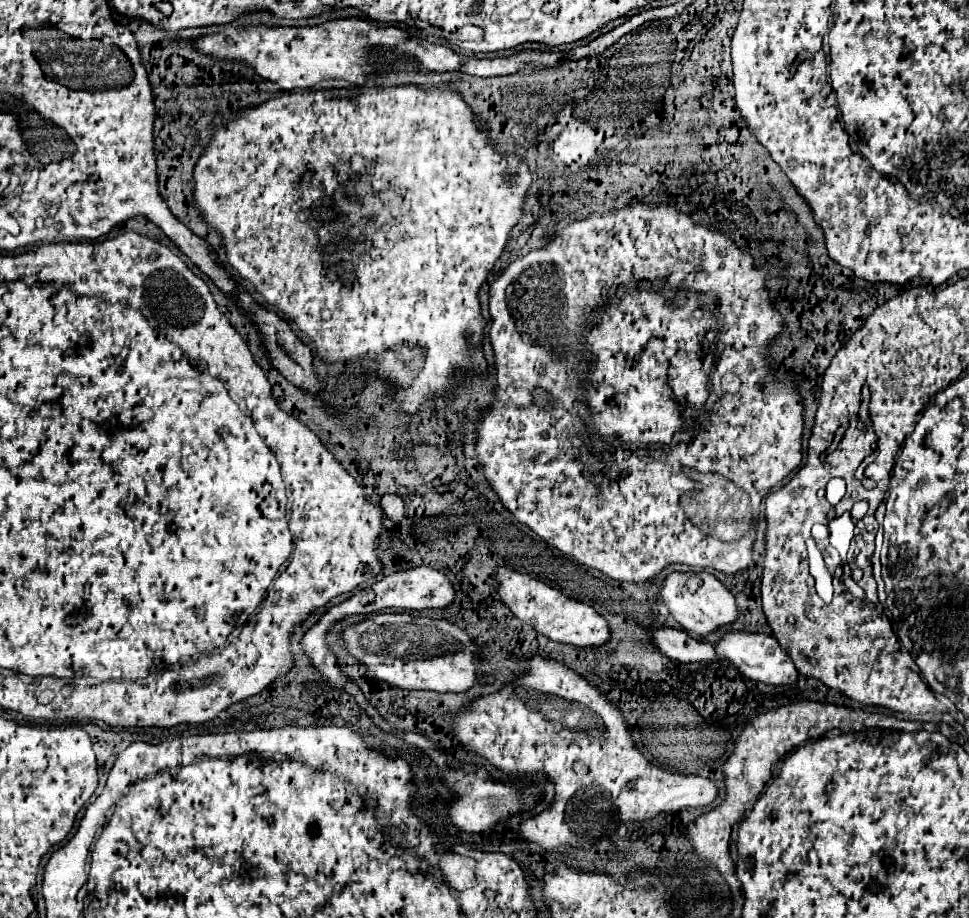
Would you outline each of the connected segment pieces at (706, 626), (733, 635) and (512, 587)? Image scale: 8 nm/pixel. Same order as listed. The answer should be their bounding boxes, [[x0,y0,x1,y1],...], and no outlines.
[[661,572,739,638],[717,632,799,686],[499,568,609,646]]

